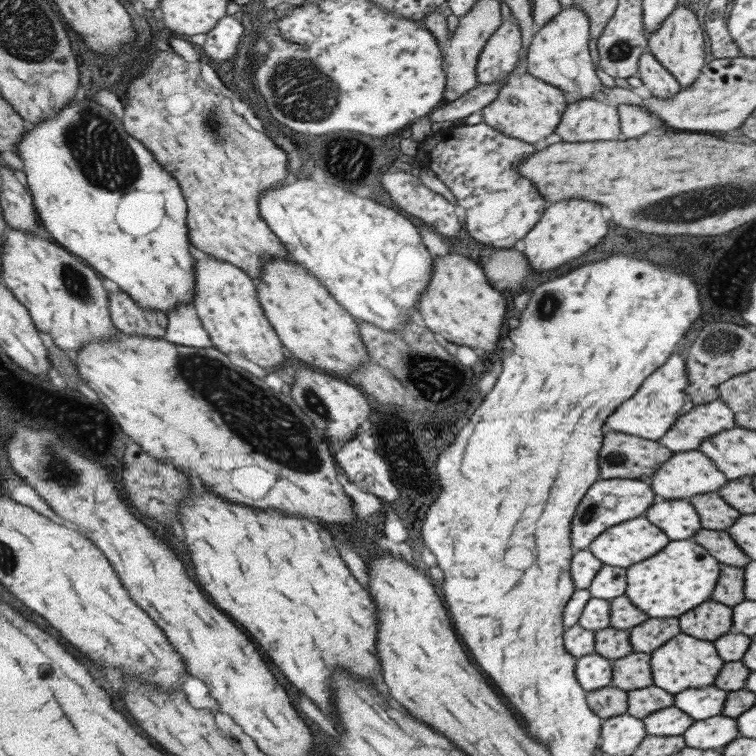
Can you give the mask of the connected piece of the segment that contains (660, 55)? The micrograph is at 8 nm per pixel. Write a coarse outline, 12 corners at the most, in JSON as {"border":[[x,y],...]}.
{"border":[[677,4],[646,38],[681,88],[706,63],[703,30]]}

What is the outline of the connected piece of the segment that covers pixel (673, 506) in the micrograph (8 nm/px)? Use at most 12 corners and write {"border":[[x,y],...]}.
{"border":[[655,499],[643,514],[669,540],[699,531],[693,506]]}

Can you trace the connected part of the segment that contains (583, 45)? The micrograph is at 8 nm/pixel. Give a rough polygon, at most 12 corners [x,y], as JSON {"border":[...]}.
{"border":[[560,7],[533,36],[526,71],[578,99],[605,86],[585,12]]}

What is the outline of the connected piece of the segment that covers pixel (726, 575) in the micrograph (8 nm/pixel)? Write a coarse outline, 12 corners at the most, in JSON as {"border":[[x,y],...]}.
{"border":[[720,566],[711,599],[743,601],[743,569]]}

